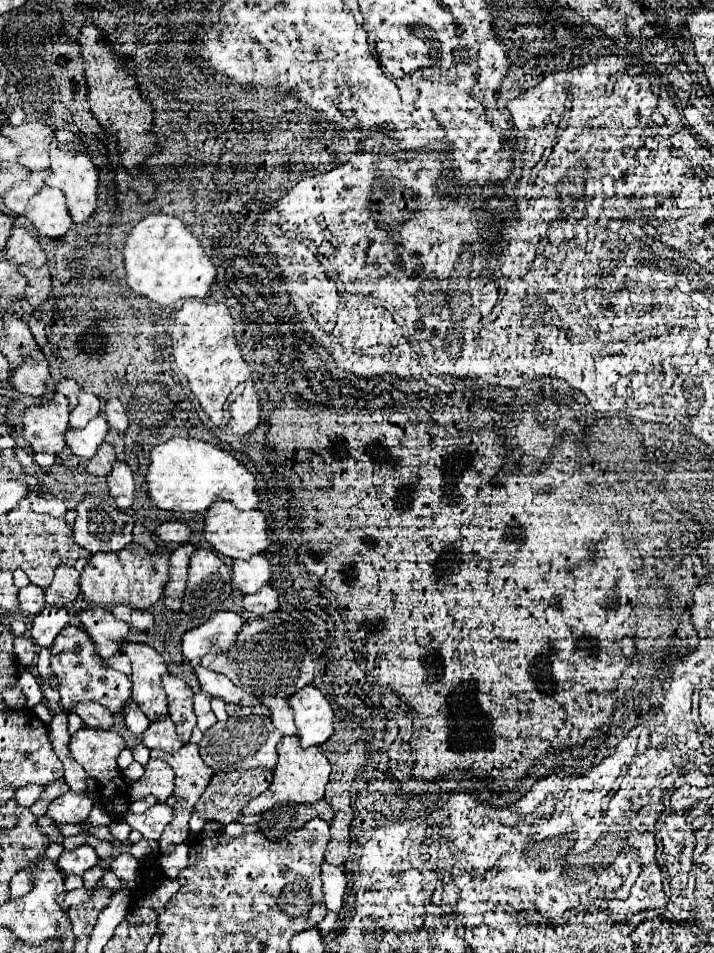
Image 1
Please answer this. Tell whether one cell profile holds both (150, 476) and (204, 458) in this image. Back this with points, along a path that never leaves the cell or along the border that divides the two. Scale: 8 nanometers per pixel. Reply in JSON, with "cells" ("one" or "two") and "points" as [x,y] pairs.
{"cells":"one","points":[[177,476]]}

